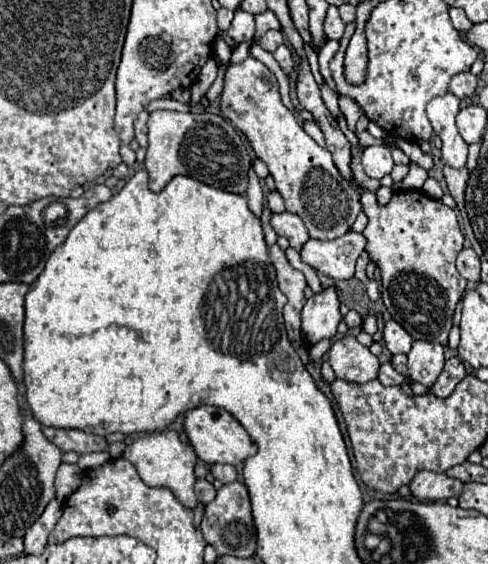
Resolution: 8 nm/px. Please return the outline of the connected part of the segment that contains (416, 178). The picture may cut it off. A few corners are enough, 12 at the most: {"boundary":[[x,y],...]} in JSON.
{"boundary":[[410,163],[400,189],[422,189],[428,177],[426,169]]}

